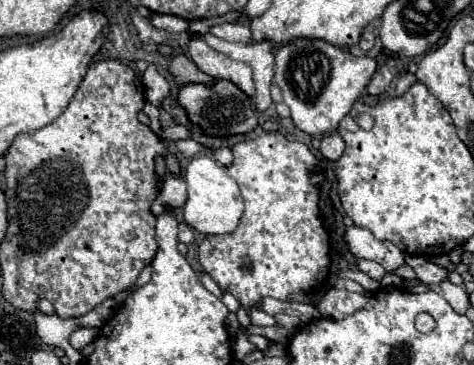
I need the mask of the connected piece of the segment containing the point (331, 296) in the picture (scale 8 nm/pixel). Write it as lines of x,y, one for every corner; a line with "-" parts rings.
332,287
318,303
318,311
328,319
344,319
368,303
368,293
350,293
342,287

